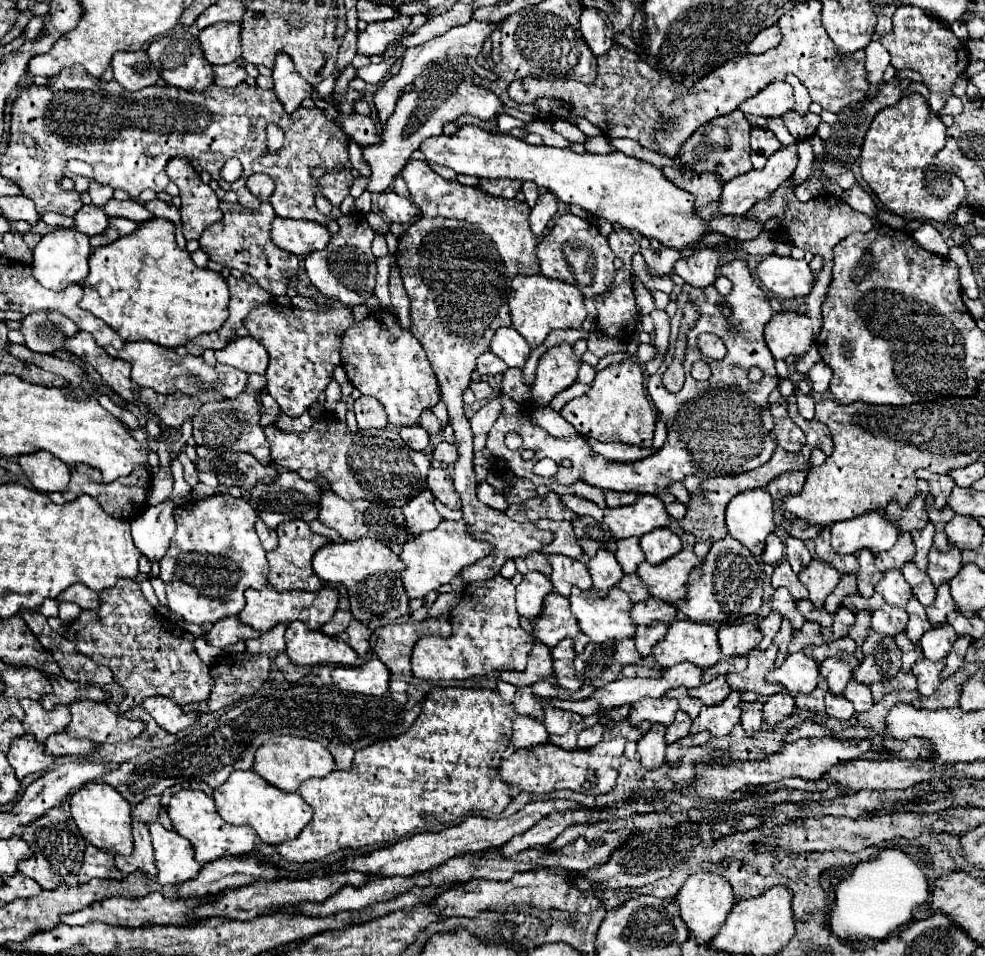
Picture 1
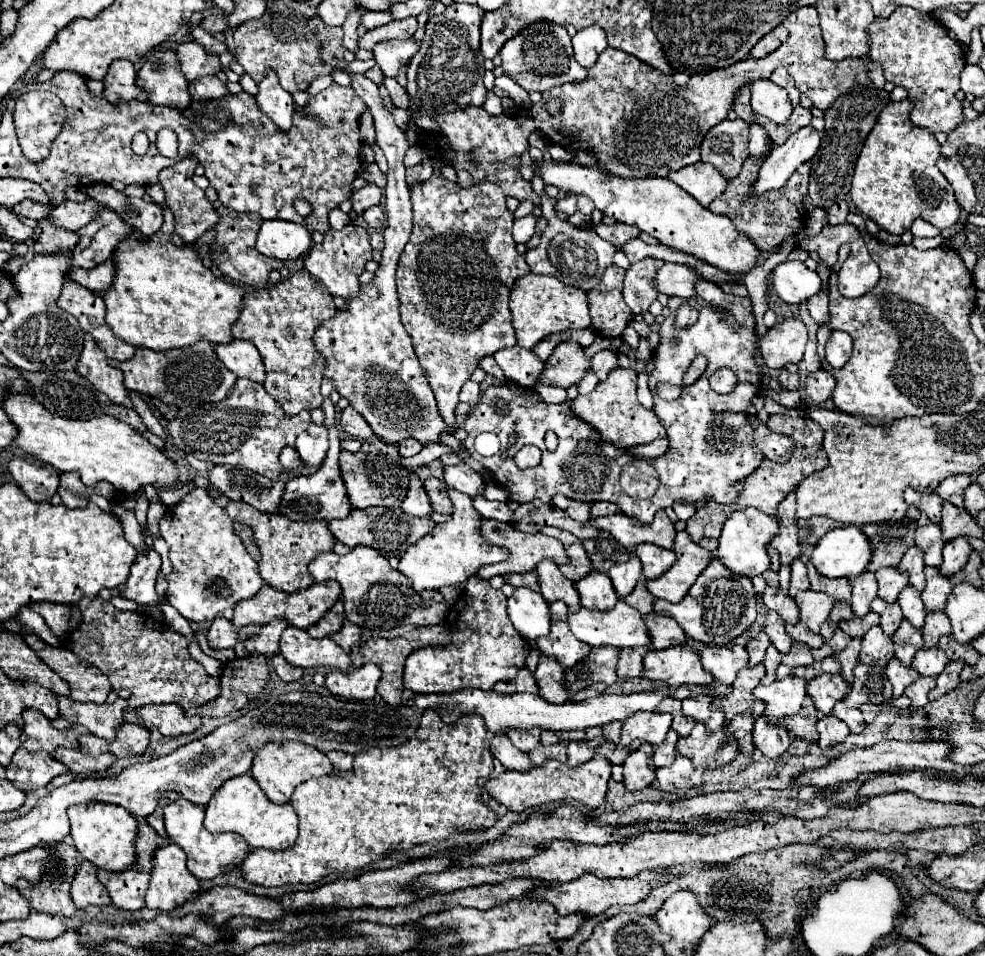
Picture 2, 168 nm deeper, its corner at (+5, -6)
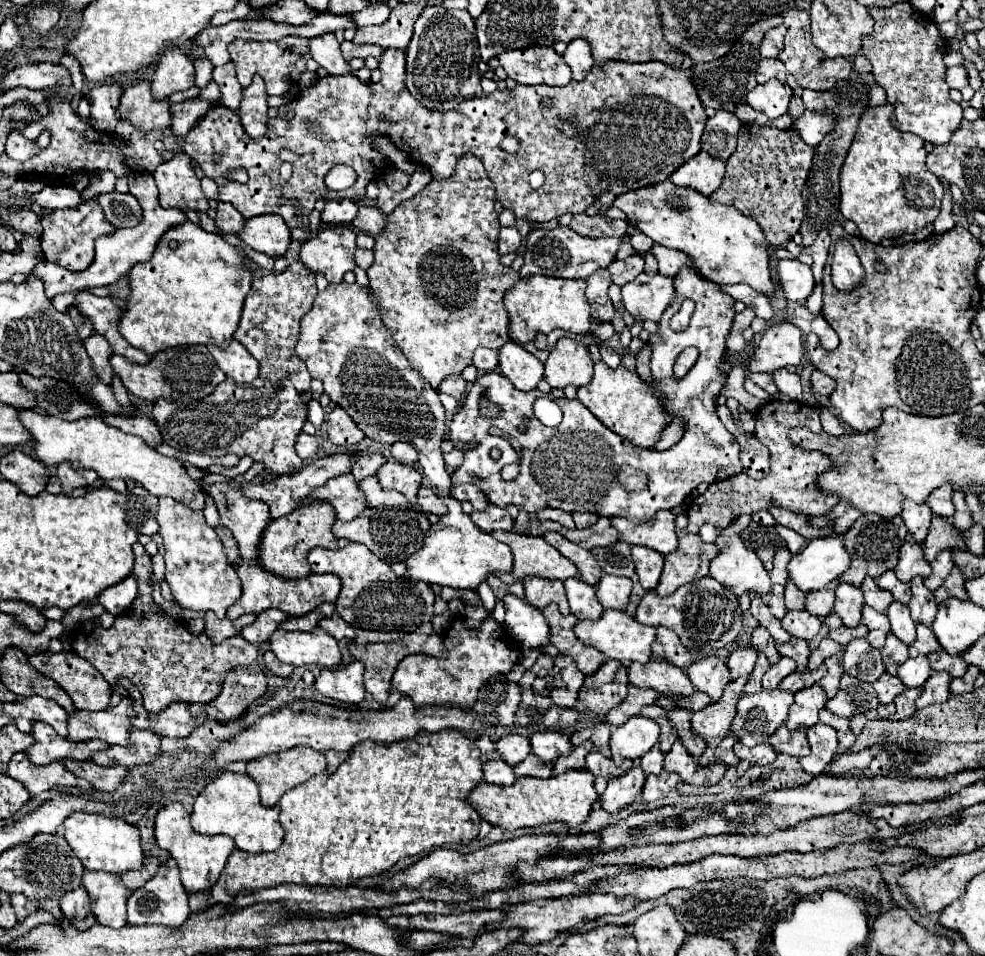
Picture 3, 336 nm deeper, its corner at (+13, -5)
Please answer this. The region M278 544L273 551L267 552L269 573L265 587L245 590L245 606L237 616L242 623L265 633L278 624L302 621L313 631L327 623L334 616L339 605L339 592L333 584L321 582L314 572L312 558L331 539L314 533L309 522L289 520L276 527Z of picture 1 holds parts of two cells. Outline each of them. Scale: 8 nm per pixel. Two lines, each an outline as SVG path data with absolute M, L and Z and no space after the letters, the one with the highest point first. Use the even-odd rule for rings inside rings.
M289 520L276 527L278 544L273 551L267 552L267 561L269 573L267 584L270 584L278 591L309 591L314 592L322 587L323 582L314 572L312 558L314 554L324 545L331 544L331 539L324 535L314 533L309 522L298 520Z
M323 583L317 591L278 591L270 584L265 587L255 587L245 590L245 606L237 616L242 623L253 627L256 631L265 633L278 624L288 624L292 621L302 621L313 631L327 623L334 616L339 605L339 592L333 584Z

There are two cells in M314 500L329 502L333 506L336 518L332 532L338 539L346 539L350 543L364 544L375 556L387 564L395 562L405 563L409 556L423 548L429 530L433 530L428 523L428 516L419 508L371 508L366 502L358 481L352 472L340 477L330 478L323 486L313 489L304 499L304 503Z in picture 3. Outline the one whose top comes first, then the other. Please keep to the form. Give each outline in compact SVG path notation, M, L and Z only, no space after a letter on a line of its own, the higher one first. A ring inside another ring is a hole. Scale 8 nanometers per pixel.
M352 472L330 478L323 486L313 489L312 493L304 499L304 503L314 500L329 502L335 510L336 518L344 521L357 518L368 507L365 493L362 493Z
M371 508L363 510L357 518L351 521L335 520L332 532L338 539L346 539L350 543L364 544L375 556L387 564L395 562L405 563L409 556L423 548L429 530L433 530L428 523L428 516L419 508Z

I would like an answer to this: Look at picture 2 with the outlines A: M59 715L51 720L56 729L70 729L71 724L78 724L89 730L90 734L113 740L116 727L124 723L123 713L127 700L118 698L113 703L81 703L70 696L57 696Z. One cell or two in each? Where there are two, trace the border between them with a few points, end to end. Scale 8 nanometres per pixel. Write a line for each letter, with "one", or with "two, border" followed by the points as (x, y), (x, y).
A: one

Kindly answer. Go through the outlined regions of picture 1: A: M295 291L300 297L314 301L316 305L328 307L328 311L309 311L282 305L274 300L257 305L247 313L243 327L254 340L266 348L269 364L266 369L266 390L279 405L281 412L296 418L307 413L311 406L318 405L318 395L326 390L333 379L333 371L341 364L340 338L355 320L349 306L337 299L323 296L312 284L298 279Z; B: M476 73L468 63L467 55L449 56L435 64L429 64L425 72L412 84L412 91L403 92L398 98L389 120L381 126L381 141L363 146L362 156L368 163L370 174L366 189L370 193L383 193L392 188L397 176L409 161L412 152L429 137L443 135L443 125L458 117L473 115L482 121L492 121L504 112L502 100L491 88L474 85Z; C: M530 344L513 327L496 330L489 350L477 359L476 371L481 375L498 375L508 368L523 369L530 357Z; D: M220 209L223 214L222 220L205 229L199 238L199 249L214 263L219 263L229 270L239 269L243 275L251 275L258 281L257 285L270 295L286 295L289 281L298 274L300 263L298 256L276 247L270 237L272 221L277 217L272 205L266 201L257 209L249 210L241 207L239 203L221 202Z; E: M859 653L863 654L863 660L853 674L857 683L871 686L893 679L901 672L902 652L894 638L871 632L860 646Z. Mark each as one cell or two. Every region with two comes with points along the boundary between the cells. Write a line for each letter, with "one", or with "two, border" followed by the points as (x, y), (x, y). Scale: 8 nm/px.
A: one
B: one
C: two, border (488, 350), (496, 354), (509, 367)
D: one
E: one

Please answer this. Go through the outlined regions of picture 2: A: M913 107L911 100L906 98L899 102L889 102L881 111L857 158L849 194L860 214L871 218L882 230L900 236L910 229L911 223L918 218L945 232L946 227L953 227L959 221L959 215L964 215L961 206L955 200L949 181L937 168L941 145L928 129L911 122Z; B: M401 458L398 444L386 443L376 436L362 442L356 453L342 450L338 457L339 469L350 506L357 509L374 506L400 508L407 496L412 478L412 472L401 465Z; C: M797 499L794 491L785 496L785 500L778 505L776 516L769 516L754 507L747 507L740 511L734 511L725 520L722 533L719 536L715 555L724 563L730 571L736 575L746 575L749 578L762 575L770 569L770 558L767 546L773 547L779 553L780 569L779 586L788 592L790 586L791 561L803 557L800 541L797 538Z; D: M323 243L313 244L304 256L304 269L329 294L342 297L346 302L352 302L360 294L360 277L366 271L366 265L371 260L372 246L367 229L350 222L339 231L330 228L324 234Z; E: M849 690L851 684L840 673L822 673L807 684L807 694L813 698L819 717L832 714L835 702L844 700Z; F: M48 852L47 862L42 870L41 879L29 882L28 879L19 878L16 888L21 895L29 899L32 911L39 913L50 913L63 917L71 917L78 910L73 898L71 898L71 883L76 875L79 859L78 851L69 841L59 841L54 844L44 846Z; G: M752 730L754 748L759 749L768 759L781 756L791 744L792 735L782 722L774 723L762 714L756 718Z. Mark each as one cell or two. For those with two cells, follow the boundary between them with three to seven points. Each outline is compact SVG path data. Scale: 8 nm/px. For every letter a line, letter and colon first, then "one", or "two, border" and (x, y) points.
A: one
B: one
C: two, border (774, 516), (777, 523), (777, 531), (767, 543), (768, 545)
D: one
E: one
F: one
G: one

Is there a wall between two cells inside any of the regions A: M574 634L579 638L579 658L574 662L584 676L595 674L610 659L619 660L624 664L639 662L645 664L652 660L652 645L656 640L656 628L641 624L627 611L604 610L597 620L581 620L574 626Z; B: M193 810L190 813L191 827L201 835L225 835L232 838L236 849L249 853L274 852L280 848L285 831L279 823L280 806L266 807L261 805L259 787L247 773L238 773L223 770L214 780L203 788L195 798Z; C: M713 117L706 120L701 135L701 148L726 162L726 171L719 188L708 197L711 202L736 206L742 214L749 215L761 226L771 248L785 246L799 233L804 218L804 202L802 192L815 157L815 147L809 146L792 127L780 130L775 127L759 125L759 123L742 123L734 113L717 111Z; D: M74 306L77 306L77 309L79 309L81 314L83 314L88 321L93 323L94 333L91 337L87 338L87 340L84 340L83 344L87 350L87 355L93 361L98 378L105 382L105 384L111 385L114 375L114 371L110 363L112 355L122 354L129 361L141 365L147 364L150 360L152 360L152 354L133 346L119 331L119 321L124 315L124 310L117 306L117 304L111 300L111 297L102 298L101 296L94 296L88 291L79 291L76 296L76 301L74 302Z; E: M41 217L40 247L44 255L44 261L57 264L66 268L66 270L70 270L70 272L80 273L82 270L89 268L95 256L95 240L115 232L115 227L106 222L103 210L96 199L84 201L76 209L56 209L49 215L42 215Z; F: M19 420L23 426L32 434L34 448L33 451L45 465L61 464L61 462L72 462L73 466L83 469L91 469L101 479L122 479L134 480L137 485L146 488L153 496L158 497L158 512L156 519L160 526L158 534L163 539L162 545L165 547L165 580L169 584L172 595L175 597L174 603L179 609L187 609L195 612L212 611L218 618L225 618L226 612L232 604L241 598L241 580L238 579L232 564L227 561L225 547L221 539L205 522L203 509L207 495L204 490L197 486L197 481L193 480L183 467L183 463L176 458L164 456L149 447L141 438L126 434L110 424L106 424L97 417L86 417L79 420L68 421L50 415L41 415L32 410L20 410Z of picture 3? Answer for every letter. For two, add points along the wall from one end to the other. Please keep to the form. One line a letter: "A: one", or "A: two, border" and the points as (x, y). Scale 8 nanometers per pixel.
A: two, border (579, 639), (595, 646), (607, 659)
B: one
C: two, border (742, 123), (736, 134), (736, 145), (726, 161)
D: two, border (94, 333), (100, 333), (114, 353)
E: one
F: two, border (158, 497), (169, 495), (190, 508), (202, 511)

